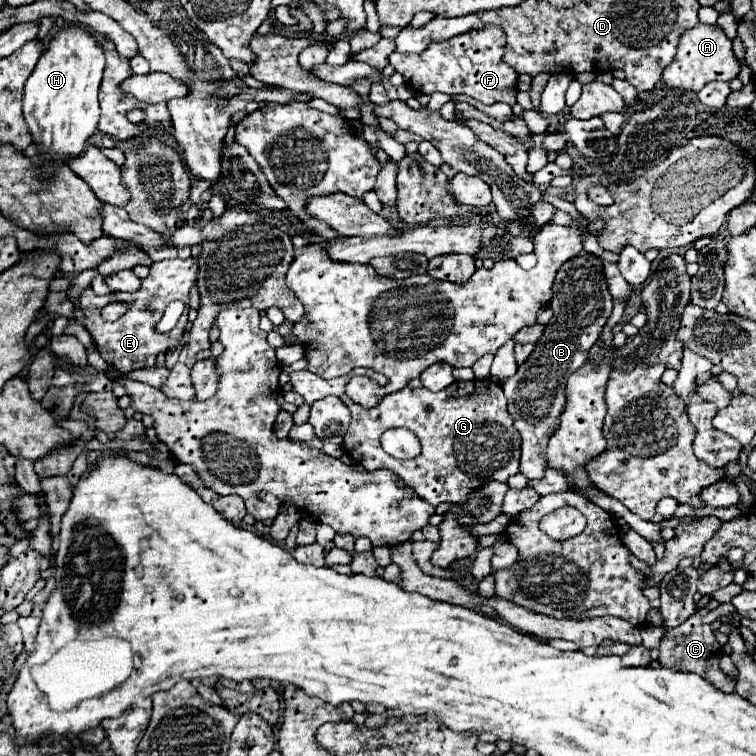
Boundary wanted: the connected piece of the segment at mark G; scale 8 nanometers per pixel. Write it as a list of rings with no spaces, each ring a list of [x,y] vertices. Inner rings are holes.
[[[282,366],[282,370],[286,370],[290,374],[290,382],[294,386],[294,392],[298,392],[308,406],[312,406],[316,400],[320,400],[322,392],[326,392],[326,394],[338,396],[350,408],[352,420],[350,420],[350,428],[348,428],[348,434],[344,436],[342,446],[354,462],[358,462],[366,470],[388,468],[388,470],[396,472],[406,484],[414,486],[414,490],[420,494],[420,498],[424,498],[432,506],[438,506],[442,502],[464,504],[478,486],[484,486],[484,482],[492,482],[492,480],[508,482],[510,476],[520,472],[518,470],[518,466],[520,466],[520,438],[518,438],[518,430],[514,428],[512,418],[506,410],[506,400],[504,400],[504,392],[502,392],[500,382],[494,382],[494,380],[470,380],[470,382],[462,382],[462,384],[454,382],[442,392],[430,392],[424,386],[420,386],[420,388],[406,386],[398,392],[388,394],[376,408],[366,410],[366,408],[354,404],[344,394],[344,386],[348,384],[348,380],[352,376],[358,376],[358,374],[368,374],[378,384],[382,384],[382,374],[378,374],[370,368],[354,368],[350,374],[340,376],[340,378],[332,378],[332,380],[324,380],[324,378],[308,372],[308,370],[294,372],[294,370],[290,370],[290,366]],[[398,426],[410,428],[420,438],[420,442],[422,442],[422,454],[420,456],[416,456],[412,460],[398,460],[398,458],[392,458],[390,454],[386,454],[382,450],[382,446],[380,446],[382,432],[386,432],[390,428],[398,428]]]

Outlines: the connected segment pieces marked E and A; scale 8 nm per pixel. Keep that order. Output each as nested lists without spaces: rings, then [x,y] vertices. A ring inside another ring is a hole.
[[[174,258],[174,260],[162,260],[162,262],[154,262],[150,266],[150,274],[142,280],[142,288],[134,294],[116,294],[110,292],[106,296],[98,296],[92,292],[92,288],[88,286],[82,294],[80,294],[80,302],[76,304],[78,310],[84,312],[86,316],[86,330],[90,332],[94,346],[98,348],[100,356],[118,372],[122,374],[130,374],[134,370],[146,368],[146,366],[154,366],[156,364],[156,356],[162,350],[170,350],[174,348],[176,340],[182,338],[182,334],[186,332],[186,322],[188,322],[188,314],[184,312],[180,322],[176,324],[176,328],[168,334],[160,334],[156,332],[156,324],[160,322],[166,306],[172,300],[182,300],[184,304],[188,304],[188,292],[196,282],[196,274],[198,274],[198,262],[194,258],[182,260],[182,258]],[[114,300],[124,300],[130,304],[130,310],[118,318],[116,322],[106,322],[100,316],[100,310],[114,302]]]
[[[698,24],[692,30],[688,30],[678,44],[678,52],[670,66],[664,70],[662,80],[670,88],[680,88],[680,90],[694,90],[698,92],[706,82],[712,80],[732,80],[740,72],[740,62],[736,60],[732,52],[732,41],[724,34],[722,28],[718,26],[708,26],[708,24]]]

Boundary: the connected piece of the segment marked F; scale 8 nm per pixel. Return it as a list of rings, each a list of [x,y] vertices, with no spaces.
[[[484,26],[478,30],[470,30],[466,34],[454,36],[444,42],[430,44],[422,54],[402,54],[392,52],[388,62],[394,66],[398,74],[404,76],[406,84],[422,94],[464,94],[482,104],[516,102],[516,78],[518,74],[502,60],[506,46],[506,32],[500,26]]]

